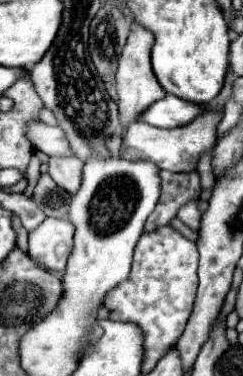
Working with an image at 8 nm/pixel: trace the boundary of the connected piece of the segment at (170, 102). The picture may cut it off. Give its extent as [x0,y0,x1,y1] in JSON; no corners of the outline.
[141,94,207,128]

